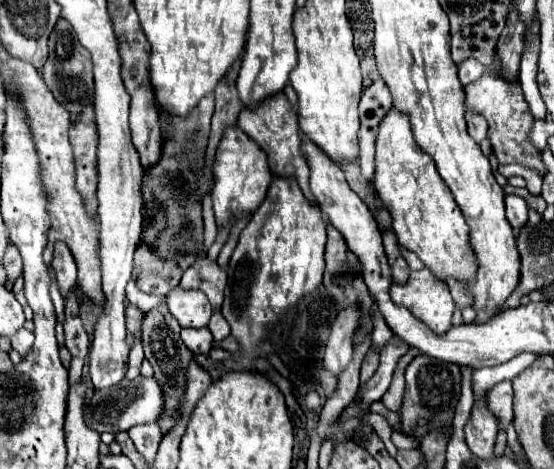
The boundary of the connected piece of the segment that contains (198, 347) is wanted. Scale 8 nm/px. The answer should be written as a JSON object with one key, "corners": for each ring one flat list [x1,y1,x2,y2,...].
{"corners":[[182,328,182,340,192,354,208,354,212,348,212,332,208,328]]}

